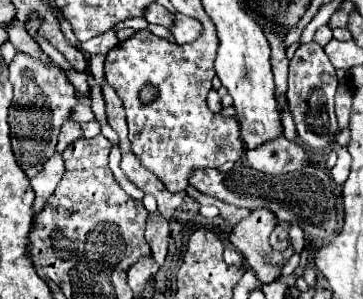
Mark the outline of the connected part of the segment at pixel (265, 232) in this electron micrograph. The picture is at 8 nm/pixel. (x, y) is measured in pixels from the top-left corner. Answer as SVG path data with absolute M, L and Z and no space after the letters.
M259 208L249 218L243 218L231 232L233 246L243 254L259 282L277 280L281 276L281 264L293 254L291 250L277 252L269 246L269 234L273 228L275 216L267 208Z

